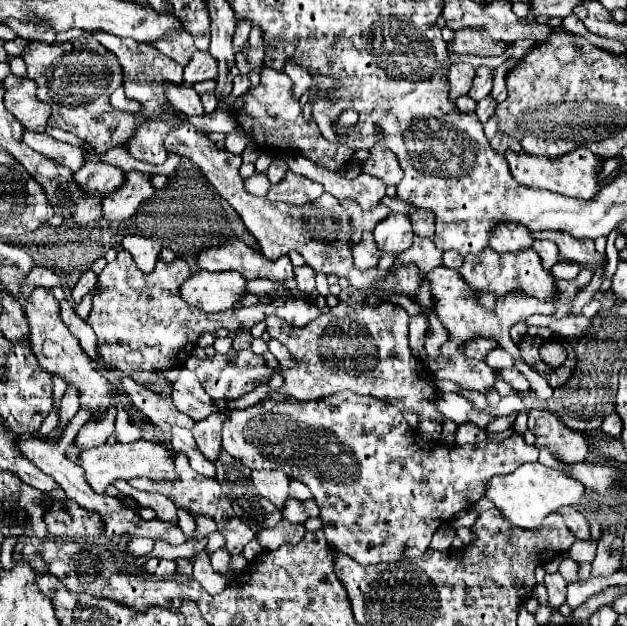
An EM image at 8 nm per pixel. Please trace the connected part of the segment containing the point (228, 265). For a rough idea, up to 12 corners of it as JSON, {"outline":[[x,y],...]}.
{"outline":[[243,241],[199,253],[207,271],[245,279],[293,279],[289,257],[265,259]]}

